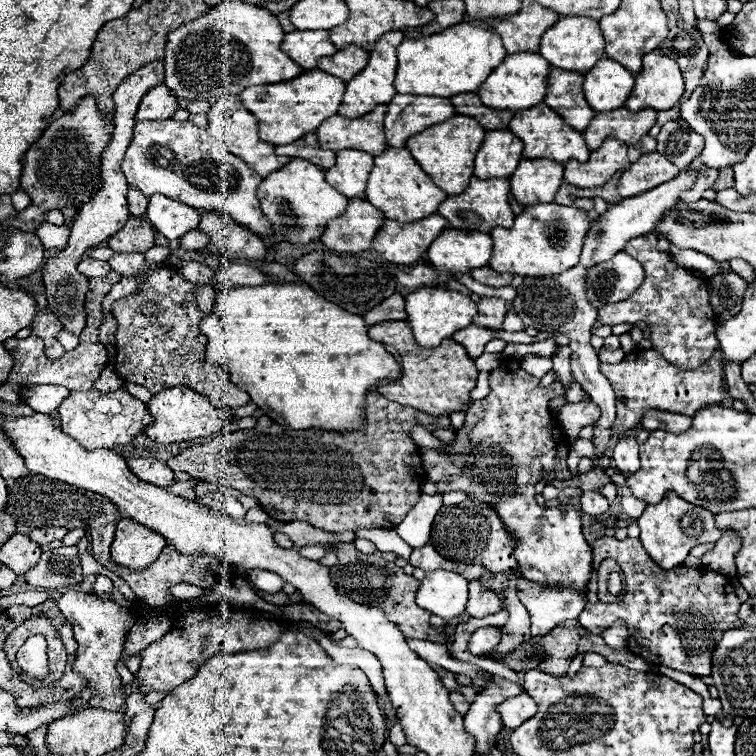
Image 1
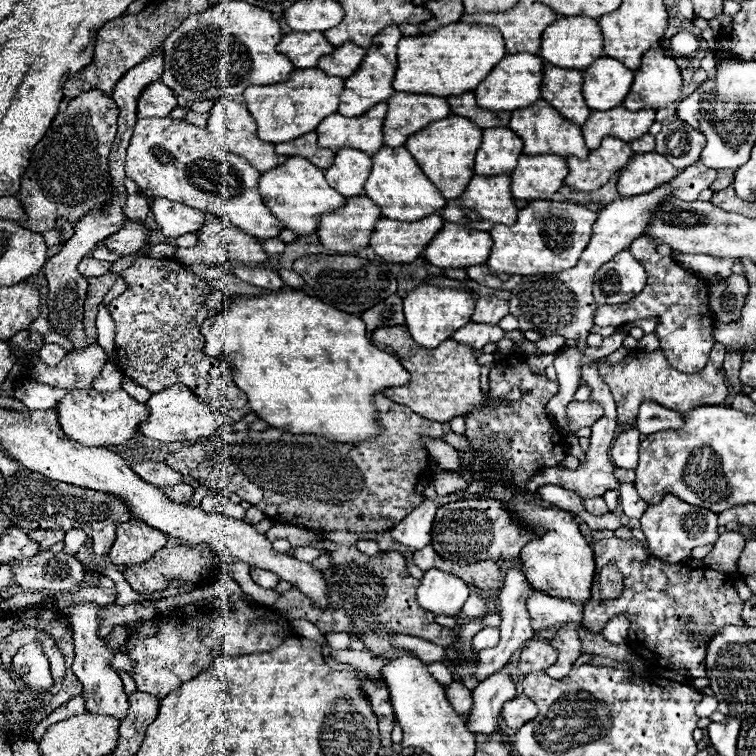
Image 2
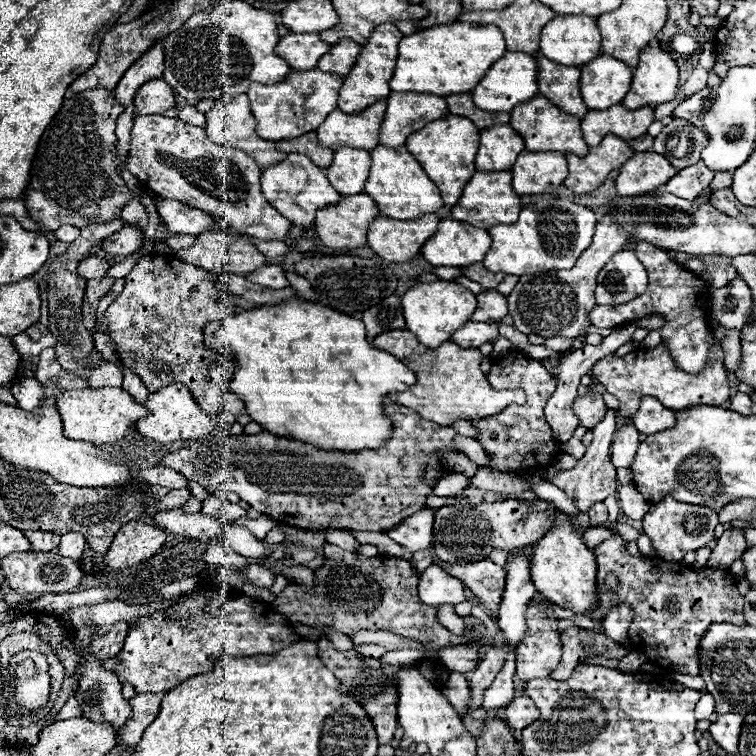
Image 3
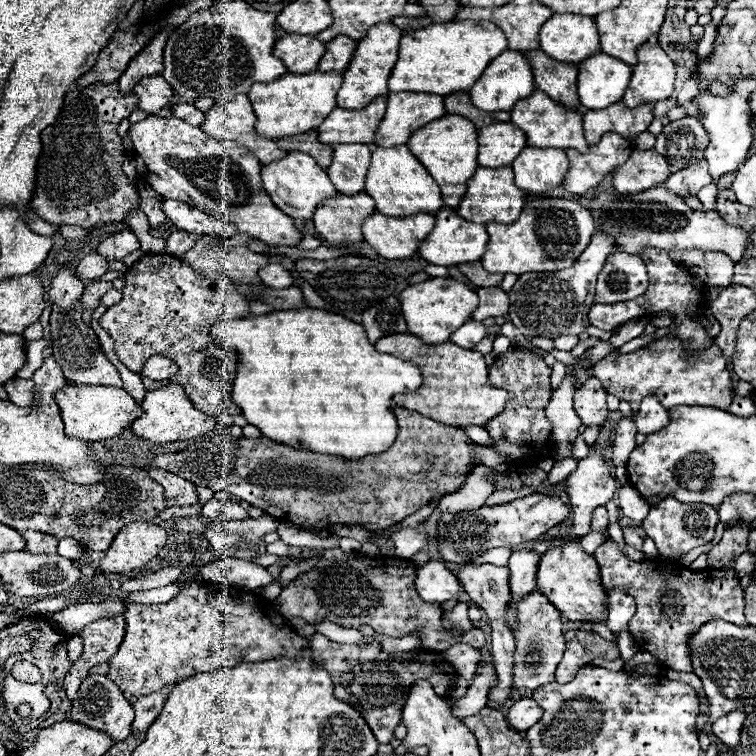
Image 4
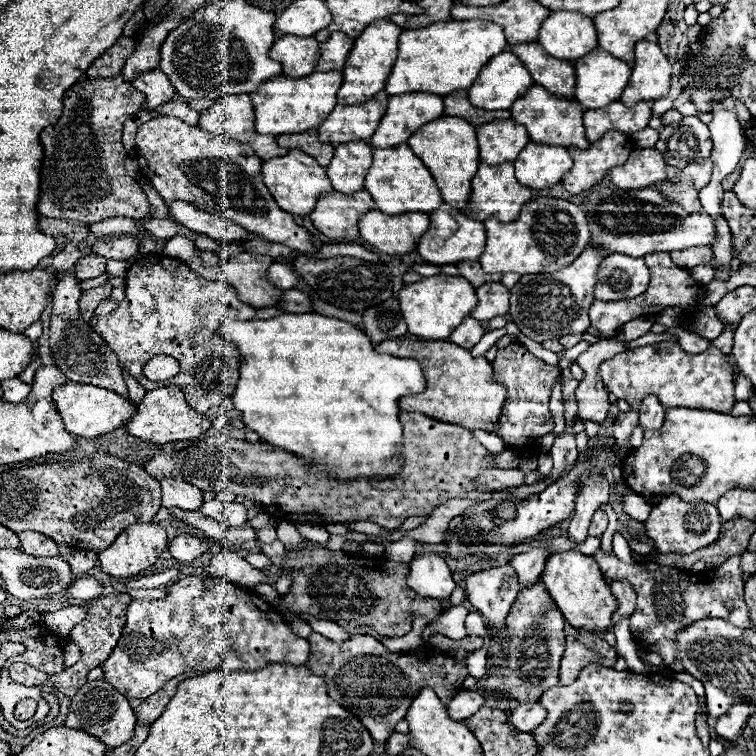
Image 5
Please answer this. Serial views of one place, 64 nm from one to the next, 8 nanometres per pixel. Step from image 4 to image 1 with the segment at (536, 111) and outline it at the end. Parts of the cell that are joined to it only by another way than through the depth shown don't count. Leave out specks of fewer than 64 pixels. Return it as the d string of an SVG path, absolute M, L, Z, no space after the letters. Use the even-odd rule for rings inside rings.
M544 102L536 104L536 108L528 108L528 112L514 112L514 118L508 128L524 142L524 152L522 152L524 158L552 158L552 160L558 160L564 164L570 158L576 158L578 162L586 162L590 156L590 150L582 138L582 132L568 126Z

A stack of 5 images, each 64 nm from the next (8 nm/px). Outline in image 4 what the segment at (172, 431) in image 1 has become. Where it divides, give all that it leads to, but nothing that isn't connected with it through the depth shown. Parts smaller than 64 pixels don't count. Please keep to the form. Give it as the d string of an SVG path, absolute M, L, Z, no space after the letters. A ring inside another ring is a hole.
M170 384L170 386L164 386L160 390L152 390L152 392L146 392L142 404L144 408L144 414L138 416L130 430L140 436L140 438L146 438L146 440L152 440L152 442L174 442L174 440L190 440L190 438L198 438L202 434L206 434L208 430L214 430L216 426L216 420L206 416L204 412L196 410L192 406L192 402L188 400L188 396L184 394L184 388L180 384Z

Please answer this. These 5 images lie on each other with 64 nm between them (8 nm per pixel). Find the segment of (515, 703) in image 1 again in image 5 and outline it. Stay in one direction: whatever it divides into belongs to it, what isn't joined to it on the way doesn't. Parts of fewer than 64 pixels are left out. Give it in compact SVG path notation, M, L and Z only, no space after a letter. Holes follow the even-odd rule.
M538 702L536 704L520 704L510 716L510 722L520 732L534 732L536 726L540 726L544 720L546 720L546 710Z

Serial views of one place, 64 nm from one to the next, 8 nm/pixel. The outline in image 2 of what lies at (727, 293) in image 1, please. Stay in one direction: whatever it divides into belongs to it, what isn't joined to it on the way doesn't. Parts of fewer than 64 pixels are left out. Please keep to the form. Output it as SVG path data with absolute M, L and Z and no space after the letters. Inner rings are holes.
M730 276L720 284L710 286L710 310L716 322L736 322L742 316L742 308L748 296L748 280L744 276Z

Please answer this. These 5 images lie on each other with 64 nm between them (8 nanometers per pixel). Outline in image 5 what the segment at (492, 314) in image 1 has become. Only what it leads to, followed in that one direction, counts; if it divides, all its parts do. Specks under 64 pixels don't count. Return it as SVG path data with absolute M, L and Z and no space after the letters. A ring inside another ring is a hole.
M486 282L476 288L478 304L470 316L480 322L492 320L494 316L504 316L508 312L510 290L502 282Z

